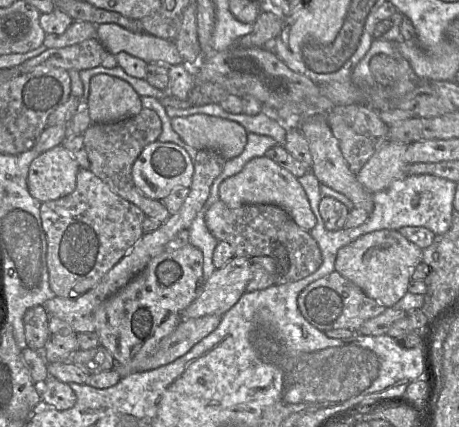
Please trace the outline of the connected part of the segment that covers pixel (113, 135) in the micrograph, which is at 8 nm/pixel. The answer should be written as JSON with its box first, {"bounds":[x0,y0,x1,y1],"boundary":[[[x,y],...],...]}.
{"bounds":[82,107,171,224],"boundary":[[[143,107],[139,114],[124,121],[92,123],[82,134],[90,171],[106,183],[114,193],[139,207],[147,217],[157,220],[160,224],[168,220],[171,214],[160,200],[145,196],[137,188],[132,178],[132,166],[144,147],[157,141],[161,132],[162,122],[158,114]]]}

